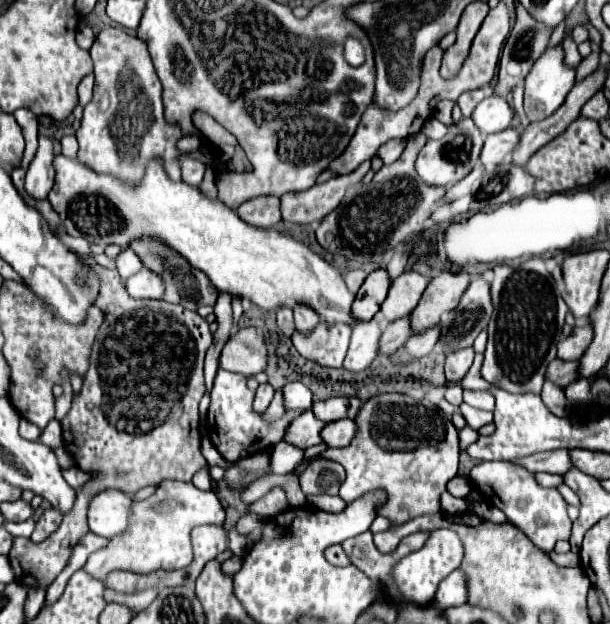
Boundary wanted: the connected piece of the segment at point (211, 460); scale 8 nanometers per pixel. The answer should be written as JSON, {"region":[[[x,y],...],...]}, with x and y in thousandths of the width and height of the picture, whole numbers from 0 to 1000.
{"region":[[[333,697],[330,702],[330,724],[344,748],[357,745],[372,753],[384,744],[361,729],[339,697]]]}

